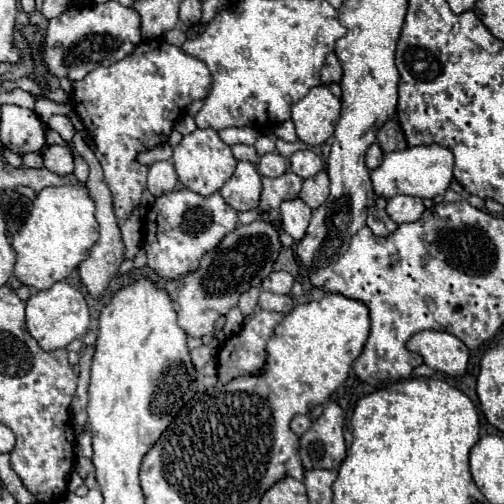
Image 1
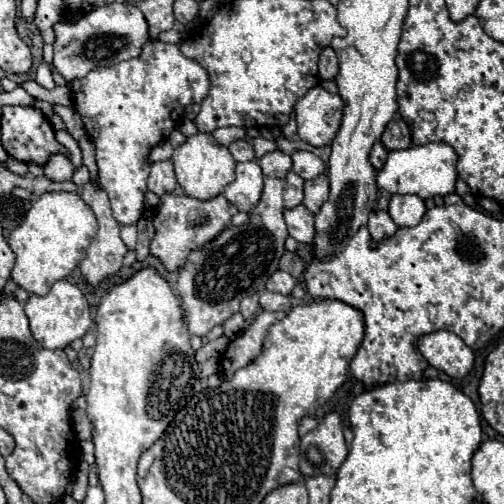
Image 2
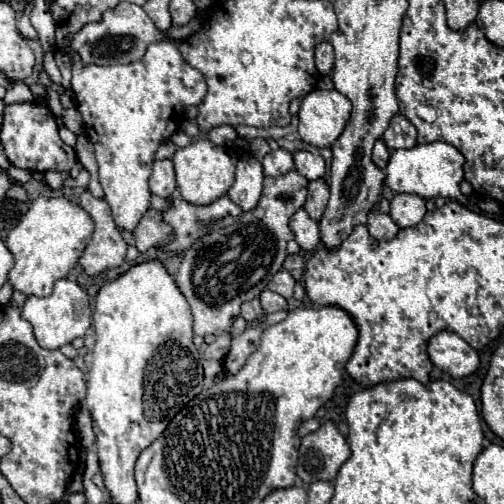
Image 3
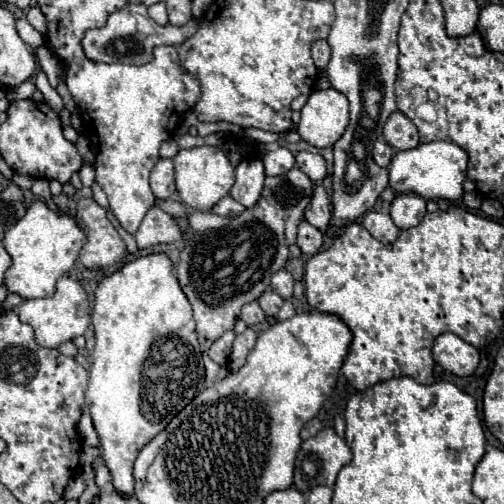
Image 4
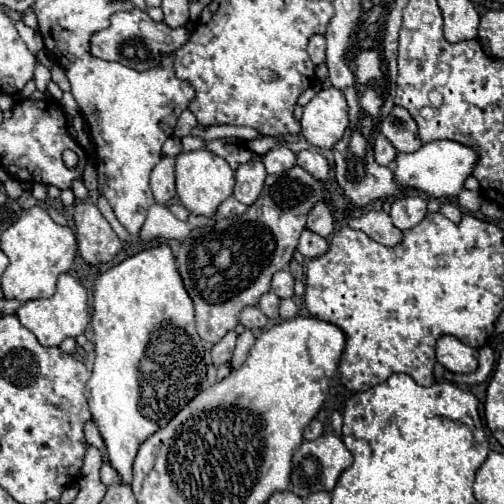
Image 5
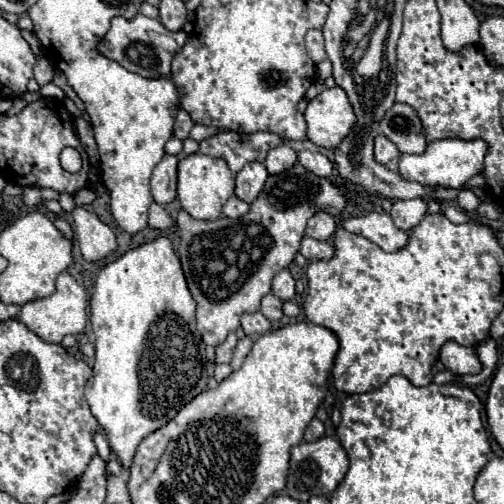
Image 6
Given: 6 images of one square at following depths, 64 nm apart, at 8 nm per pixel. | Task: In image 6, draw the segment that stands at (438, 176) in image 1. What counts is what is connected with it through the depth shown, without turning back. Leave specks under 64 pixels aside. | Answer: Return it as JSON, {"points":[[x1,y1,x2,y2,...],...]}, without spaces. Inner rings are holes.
{"points":[[434,140,428,144,424,154,402,154,398,172,406,180,414,180,430,186,462,188,472,176,484,170,484,156,488,154,488,144,484,140]]}

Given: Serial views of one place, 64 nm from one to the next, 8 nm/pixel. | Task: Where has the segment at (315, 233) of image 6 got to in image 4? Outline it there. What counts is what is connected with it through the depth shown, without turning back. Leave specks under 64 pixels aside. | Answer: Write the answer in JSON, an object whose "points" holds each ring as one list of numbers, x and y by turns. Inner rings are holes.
{"points":[[316,186,314,188,314,198,310,202,310,206,306,208,306,220,320,228,320,232,328,232,328,226,330,226,330,202,328,202,328,196,324,192,322,186]]}

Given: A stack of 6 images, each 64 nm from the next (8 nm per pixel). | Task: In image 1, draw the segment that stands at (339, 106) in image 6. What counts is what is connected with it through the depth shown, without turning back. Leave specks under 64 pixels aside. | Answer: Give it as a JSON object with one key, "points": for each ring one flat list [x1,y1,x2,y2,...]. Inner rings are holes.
{"points":[[312,88,292,106,292,122,302,142,310,146,324,144,340,120,340,100,326,88]]}

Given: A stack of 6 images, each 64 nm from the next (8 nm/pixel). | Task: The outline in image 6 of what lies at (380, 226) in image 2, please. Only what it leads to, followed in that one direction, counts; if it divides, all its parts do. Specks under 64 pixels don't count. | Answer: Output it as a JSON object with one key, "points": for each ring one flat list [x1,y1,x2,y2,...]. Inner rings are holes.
{"points":[[370,212,360,218,350,218,344,222,344,228,352,234,360,234,374,244,378,244,384,252,398,252,408,244,408,234,394,226,392,218,388,214]]}

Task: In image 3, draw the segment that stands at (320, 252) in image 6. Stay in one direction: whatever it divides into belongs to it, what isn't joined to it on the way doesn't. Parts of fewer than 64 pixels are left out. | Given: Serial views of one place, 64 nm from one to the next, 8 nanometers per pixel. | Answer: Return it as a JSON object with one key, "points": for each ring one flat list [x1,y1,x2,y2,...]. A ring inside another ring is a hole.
{"points":[[298,210,292,220,290,220,290,228,294,232,294,240,300,244,302,250,312,252,318,244,320,244,320,228,318,224,306,214,306,210]]}

